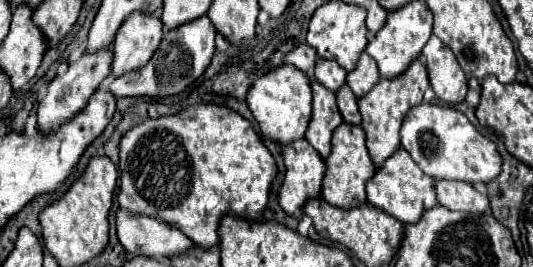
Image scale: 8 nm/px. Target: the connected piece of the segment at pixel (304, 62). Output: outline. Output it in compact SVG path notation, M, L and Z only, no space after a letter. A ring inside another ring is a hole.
M307 43L295 47L293 51L289 51L289 55L285 55L283 63L289 63L293 67L297 67L299 71L305 71L305 73L311 73L315 63L317 63L317 53L313 51L313 47L309 47Z

